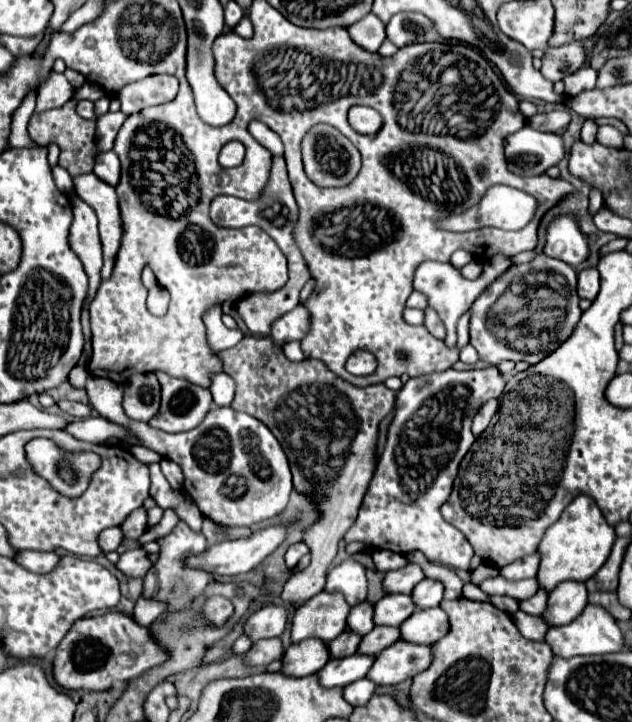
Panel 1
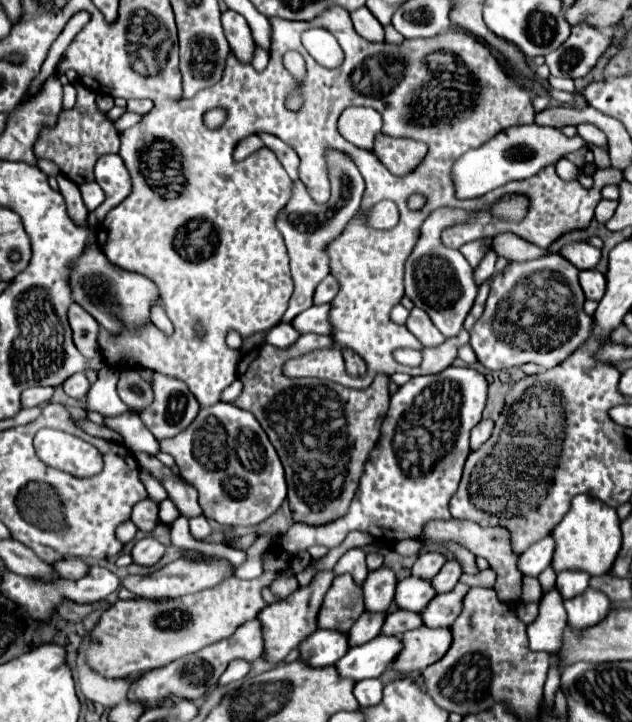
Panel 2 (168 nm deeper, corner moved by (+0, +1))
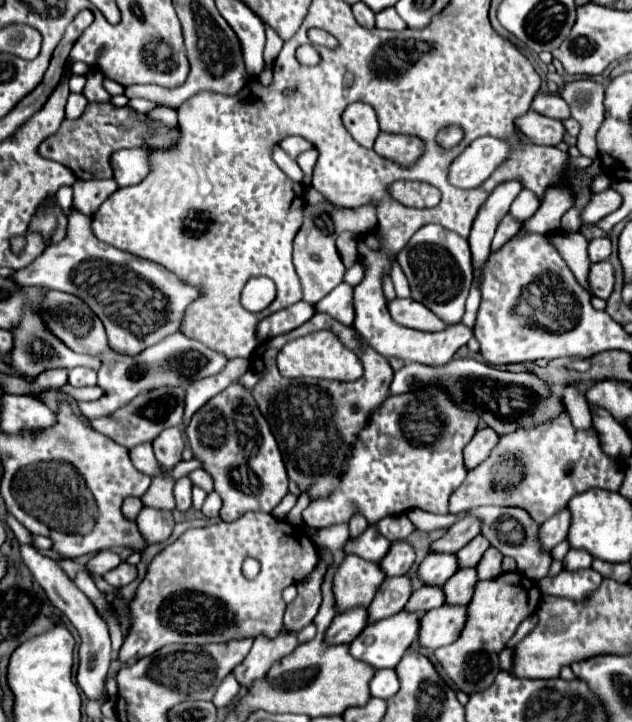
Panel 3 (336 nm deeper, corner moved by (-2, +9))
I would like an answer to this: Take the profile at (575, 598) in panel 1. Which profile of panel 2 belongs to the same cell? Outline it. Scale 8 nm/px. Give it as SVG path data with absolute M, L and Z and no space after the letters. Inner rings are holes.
M572 570L560 572L558 580L556 580L556 590L562 594L564 600L568 600L568 598L574 598L574 596L586 592L588 580L590 580L590 576L586 572L572 572Z

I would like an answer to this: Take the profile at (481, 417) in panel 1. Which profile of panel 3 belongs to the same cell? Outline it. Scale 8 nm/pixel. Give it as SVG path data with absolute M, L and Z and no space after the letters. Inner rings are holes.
M484 428L484 430L478 430L474 434L474 438L470 440L470 444L464 448L464 466L466 470L472 470L476 468L478 464L482 464L492 448L498 444L498 434L490 428Z

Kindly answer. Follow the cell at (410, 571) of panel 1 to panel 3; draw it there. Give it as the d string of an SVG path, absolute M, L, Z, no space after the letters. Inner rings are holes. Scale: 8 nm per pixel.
M468 514L464 520L458 520L456 524L452 524L452 528L448 528L446 534L432 544L432 552L458 552L476 534L480 534L480 520Z

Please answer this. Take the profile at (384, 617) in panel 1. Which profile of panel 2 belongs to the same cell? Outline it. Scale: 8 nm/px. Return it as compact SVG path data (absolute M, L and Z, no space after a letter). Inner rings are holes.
M410 576L410 578L404 578L402 582L398 582L394 602L398 604L400 610L422 612L434 596L436 596L436 592L430 586L430 580Z

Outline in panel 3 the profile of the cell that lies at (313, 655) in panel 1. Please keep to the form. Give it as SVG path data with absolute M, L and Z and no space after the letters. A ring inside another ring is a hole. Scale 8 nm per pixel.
M356 606L344 610L344 614L336 614L332 626L326 632L328 644L350 644L364 628L368 626L368 608Z

